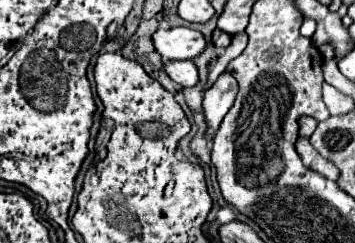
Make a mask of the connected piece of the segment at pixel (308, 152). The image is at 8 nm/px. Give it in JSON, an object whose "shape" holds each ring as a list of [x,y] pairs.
{"shape":[[[298,139],[296,141],[296,151],[298,151],[298,155],[302,157],[302,163],[308,169],[314,169],[314,171],[322,173],[326,179],[338,181],[338,169],[328,159],[320,157],[320,153],[310,145],[308,139]]]}

